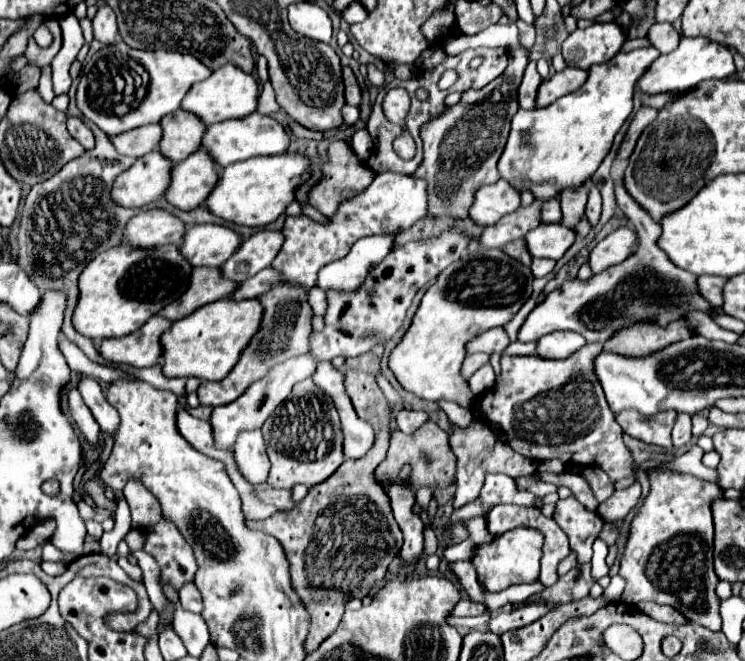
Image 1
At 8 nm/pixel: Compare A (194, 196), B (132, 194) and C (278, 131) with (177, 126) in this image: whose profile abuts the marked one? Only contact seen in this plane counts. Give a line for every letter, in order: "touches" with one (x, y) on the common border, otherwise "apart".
A: touches (186, 157)
B: touches (164, 156)
C: touches (201, 138)

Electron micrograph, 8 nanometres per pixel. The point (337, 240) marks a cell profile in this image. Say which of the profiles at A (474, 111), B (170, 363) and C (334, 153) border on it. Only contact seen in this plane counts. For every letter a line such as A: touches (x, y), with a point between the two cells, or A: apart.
A: touches (426, 191)
B: touches (244, 347)
C: touches (354, 195)

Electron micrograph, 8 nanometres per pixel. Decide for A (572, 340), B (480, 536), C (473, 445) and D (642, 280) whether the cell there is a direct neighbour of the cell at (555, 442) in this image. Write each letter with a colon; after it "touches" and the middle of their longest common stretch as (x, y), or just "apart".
A: touches (561, 358)
B: apart
C: touches (518, 452)
D: touches (594, 342)

